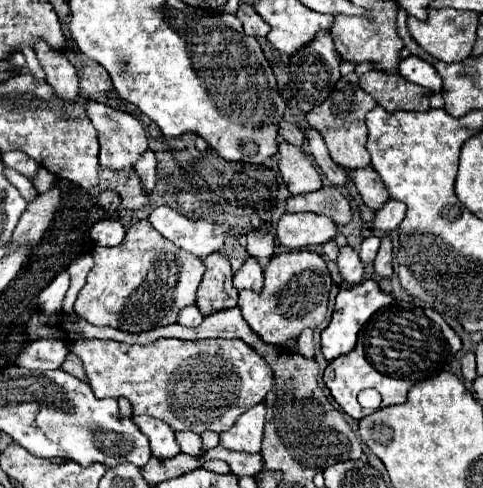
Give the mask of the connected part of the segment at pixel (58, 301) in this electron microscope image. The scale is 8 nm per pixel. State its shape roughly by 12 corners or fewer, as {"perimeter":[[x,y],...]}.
{"perimeter":[[62,271],[42,293],[42,311],[56,313],[68,291],[70,275]]}

